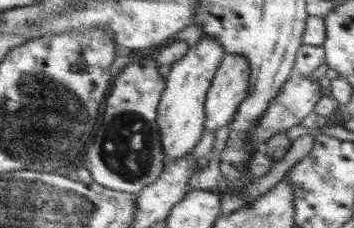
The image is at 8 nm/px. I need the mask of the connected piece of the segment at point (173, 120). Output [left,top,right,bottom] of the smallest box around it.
[159,36,228,158]

